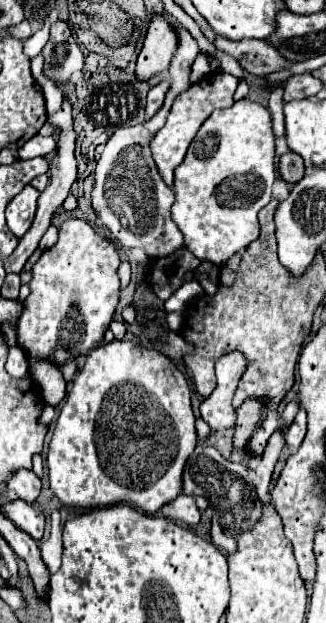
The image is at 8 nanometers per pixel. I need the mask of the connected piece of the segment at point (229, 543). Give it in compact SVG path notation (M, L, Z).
M199 442L187 460L183 474L183 494L203 496L213 508L211 518L211 542L233 554L237 548L237 538L245 530L251 530L261 516L261 502L257 502L257 490L253 490L253 470L243 462L225 460L215 448Z

